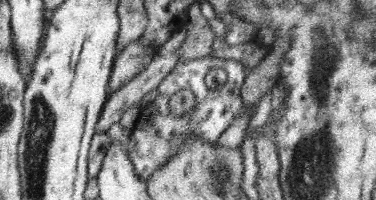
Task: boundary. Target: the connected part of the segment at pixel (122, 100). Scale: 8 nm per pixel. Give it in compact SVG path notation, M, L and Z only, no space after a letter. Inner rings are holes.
M176 51L167 56L157 56L125 85L110 91L96 133L107 133L111 125L120 121L125 111L135 107L137 102L143 101L148 92L157 89L158 84L177 63L179 63L179 54Z

